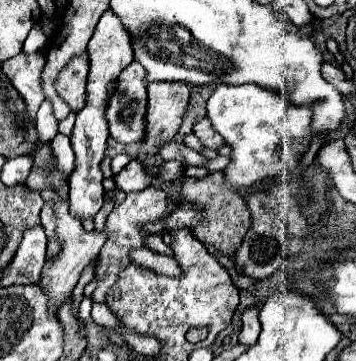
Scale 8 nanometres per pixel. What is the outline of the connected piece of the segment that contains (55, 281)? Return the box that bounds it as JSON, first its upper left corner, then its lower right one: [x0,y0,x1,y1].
[39,187,105,316]

